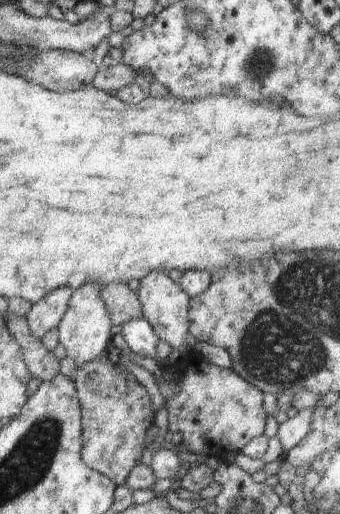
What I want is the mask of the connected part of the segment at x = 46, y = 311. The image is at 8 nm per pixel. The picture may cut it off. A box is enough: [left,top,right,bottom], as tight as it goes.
[26,286,72,340]

